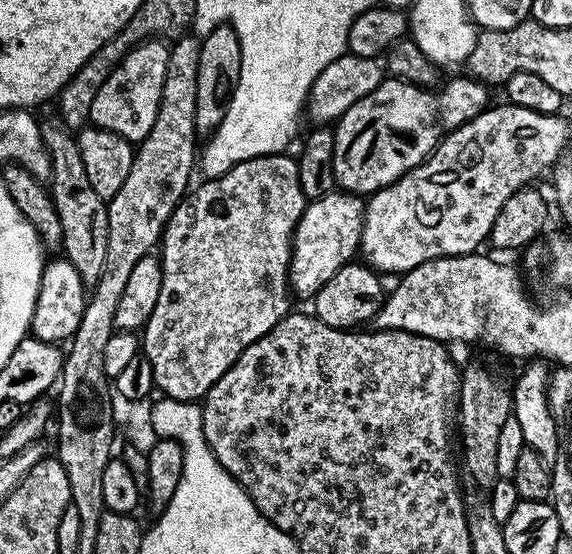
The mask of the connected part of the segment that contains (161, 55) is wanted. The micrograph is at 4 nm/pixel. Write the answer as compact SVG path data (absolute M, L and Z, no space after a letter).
M160 40L140 42L106 76L106 84L98 88L94 104L90 104L87 121L91 125L114 132L127 142L139 144L154 128L158 104L162 100L162 80L166 80L169 47Z

